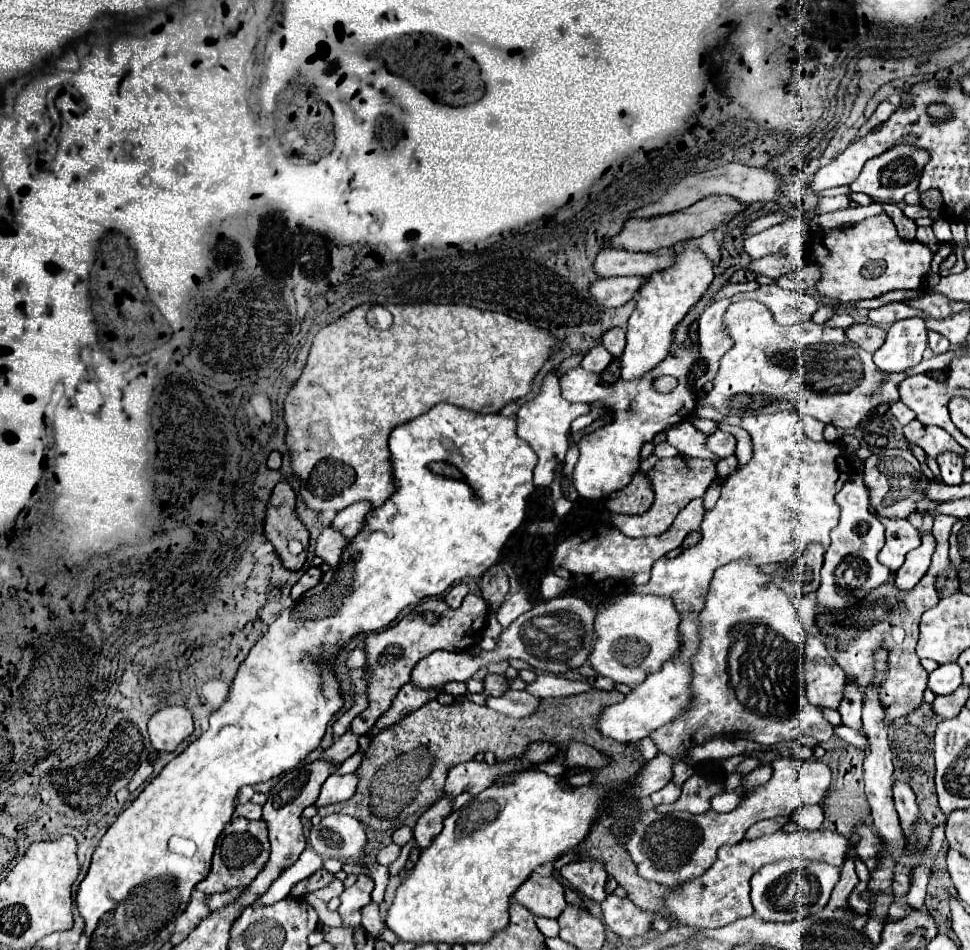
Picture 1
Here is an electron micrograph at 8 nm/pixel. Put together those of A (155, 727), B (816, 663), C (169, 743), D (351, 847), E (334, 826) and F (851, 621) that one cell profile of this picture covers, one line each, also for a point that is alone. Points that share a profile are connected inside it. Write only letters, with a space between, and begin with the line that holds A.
A C
B
D E
F

